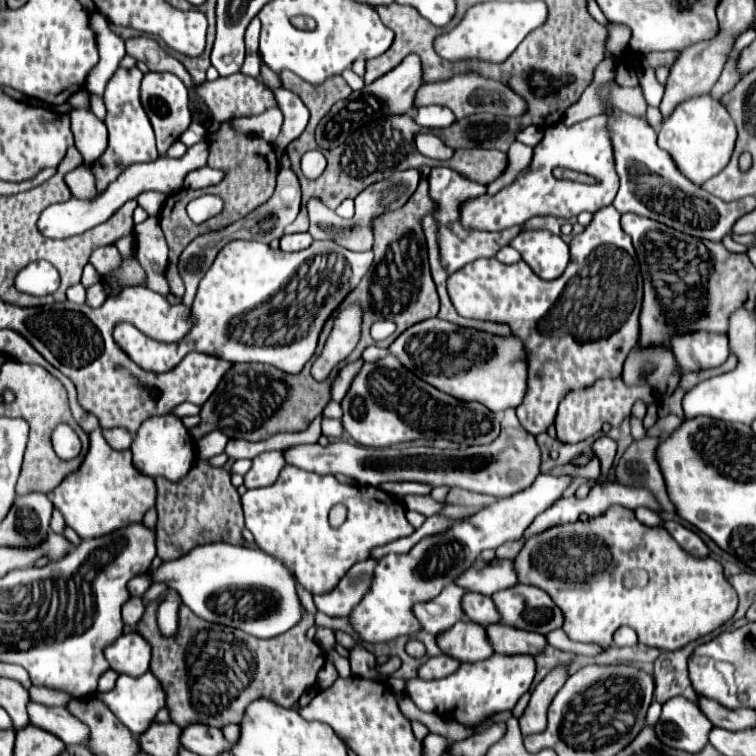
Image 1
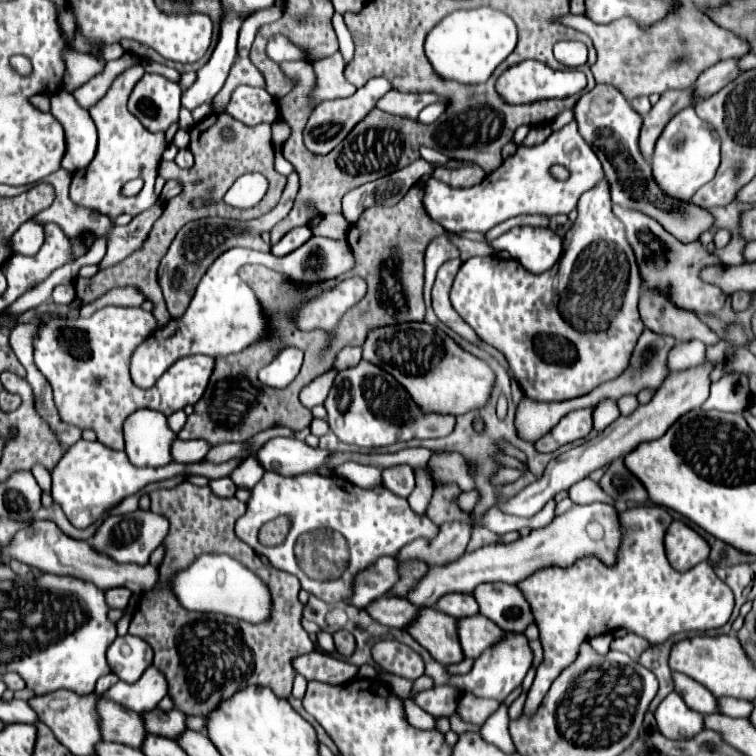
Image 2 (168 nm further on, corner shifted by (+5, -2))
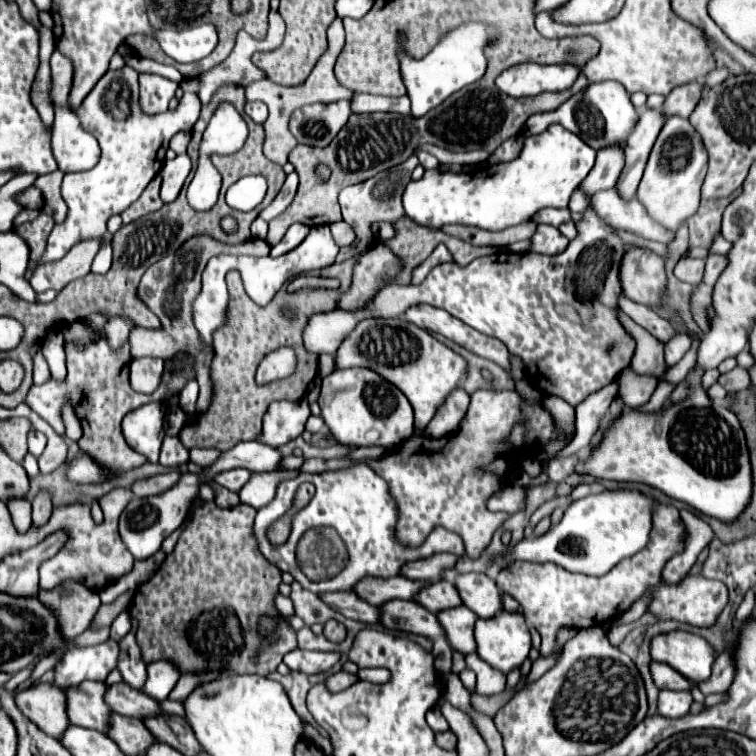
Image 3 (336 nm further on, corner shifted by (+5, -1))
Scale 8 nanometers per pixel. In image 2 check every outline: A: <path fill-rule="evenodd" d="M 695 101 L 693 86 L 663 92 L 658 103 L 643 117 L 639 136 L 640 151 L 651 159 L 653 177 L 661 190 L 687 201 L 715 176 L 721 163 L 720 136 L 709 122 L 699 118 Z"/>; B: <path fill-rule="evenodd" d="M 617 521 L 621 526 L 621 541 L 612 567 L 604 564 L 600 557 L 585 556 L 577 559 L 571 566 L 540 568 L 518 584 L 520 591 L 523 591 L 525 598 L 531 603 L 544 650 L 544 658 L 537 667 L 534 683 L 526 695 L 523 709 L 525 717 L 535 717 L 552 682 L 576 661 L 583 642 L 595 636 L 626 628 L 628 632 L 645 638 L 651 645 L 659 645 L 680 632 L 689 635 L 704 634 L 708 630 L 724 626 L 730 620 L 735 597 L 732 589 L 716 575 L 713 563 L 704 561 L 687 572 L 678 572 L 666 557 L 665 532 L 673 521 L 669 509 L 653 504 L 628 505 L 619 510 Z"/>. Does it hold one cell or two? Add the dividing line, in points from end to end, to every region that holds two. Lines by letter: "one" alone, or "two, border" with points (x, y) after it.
A: two, border (694, 105), (688, 105), (681, 109), (664, 126), (655, 141), (651, 158)
B: one

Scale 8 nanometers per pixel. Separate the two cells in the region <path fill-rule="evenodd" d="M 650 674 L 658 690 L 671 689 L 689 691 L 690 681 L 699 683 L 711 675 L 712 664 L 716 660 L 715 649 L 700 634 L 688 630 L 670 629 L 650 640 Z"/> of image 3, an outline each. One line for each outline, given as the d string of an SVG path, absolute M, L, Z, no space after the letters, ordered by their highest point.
M677 628L652 637L650 657L656 662L666 663L685 679L698 684L711 675L717 656L703 636Z
M650 661L650 674L654 685L658 690L671 689L675 691L689 691L690 692L690 680L685 679L681 673L675 671L672 667L666 665L666 663L660 663L656 661Z

